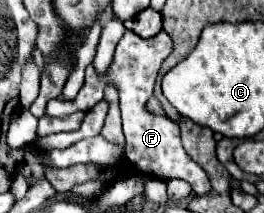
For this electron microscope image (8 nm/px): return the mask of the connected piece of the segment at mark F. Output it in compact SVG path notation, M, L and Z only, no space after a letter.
M127 30L117 44L113 62L107 68L107 72L97 74L93 63L89 64L85 70L85 84L83 84L81 92L77 94L77 98L73 102L49 102L45 108L45 114L53 116L53 118L67 118L69 114L73 114L77 110L87 112L97 102L103 100L103 92L105 92L107 84L113 84L119 92L123 132L125 132L125 140L127 140L127 148L125 148L127 162L133 168L137 168L137 172L143 176L155 176L161 180L165 180L165 178L167 180L171 180L171 178L187 180L193 186L193 192L197 196L205 196L211 192L211 182L209 182L205 170L193 158L189 158L189 154L181 146L179 126L175 122L171 122L167 116L153 116L145 110L145 102L153 96L157 72L159 72L163 60L169 56L171 48L173 48L173 40L167 32L159 32L157 36L145 40L145 38L139 38L135 32Z

